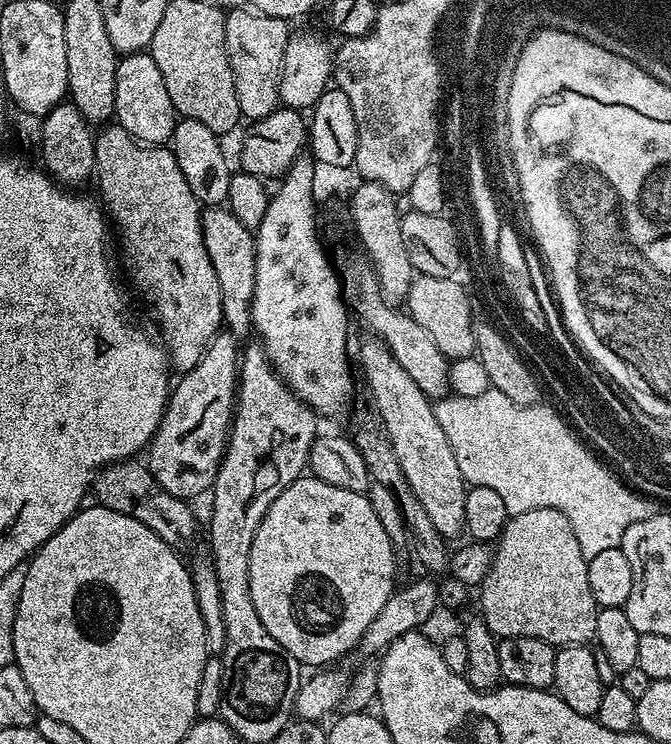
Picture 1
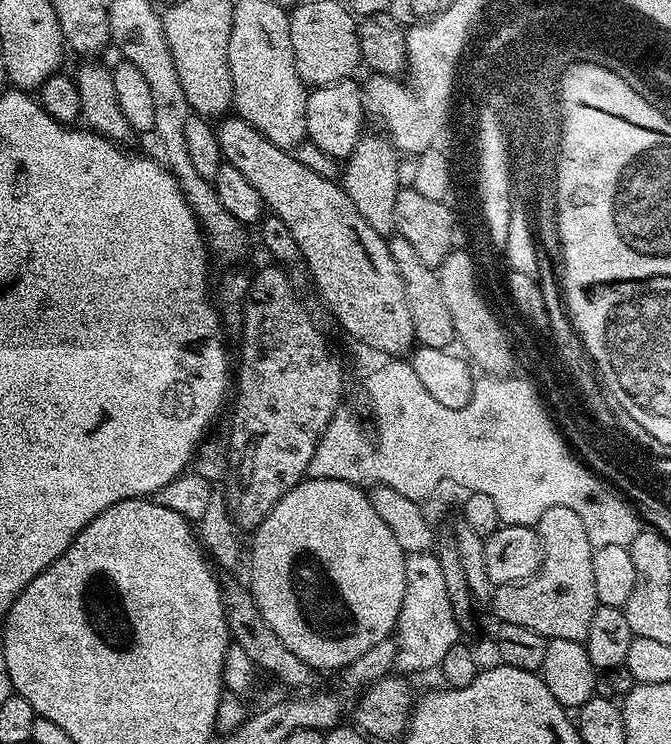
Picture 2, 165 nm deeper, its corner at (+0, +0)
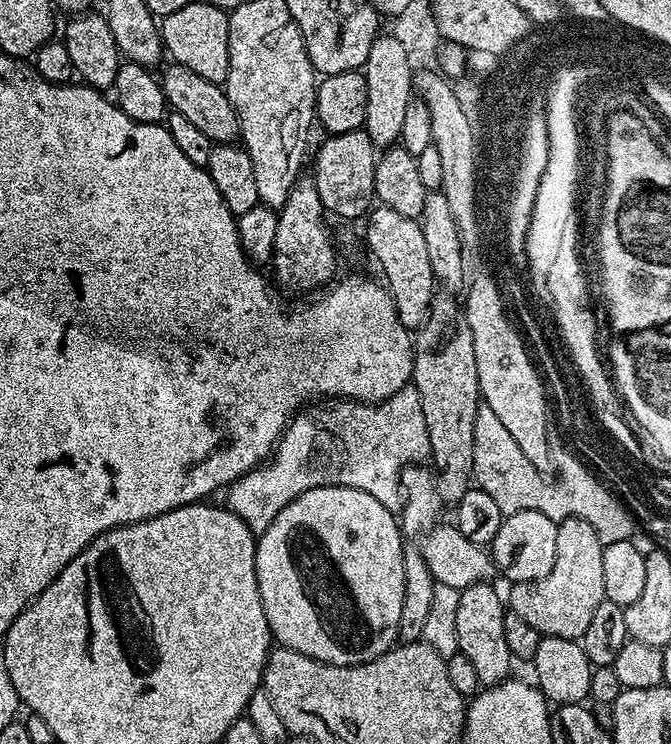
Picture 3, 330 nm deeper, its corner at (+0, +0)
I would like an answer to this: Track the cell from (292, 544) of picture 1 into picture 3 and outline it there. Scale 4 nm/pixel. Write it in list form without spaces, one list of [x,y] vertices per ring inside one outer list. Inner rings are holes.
[[[322,486],[314,490],[306,490],[306,494],[298,494],[290,506],[286,506],[270,522],[270,526],[258,537],[256,542],[256,577],[258,590],[262,598],[262,610],[266,614],[268,629],[272,631],[273,641],[277,645],[298,650],[298,654],[306,654],[315,660],[327,664],[365,664],[378,658],[397,643],[402,622],[402,598],[404,597],[404,549],[405,537],[400,531],[397,517],[378,498],[366,494],[366,490],[347,488],[346,486]]]

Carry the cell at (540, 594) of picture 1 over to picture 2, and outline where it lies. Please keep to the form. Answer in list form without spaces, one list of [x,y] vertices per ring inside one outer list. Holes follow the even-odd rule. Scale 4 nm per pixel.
[[[550,506],[546,514],[534,525],[535,532],[540,538],[543,548],[543,560],[535,575],[523,582],[506,584],[497,587],[490,597],[492,612],[502,624],[526,626],[526,630],[534,630],[548,640],[566,638],[583,642],[590,634],[590,621],[594,619],[594,610],[598,606],[594,594],[594,558],[590,534],[586,534],[586,526],[582,526],[582,518],[574,514],[566,506]]]

